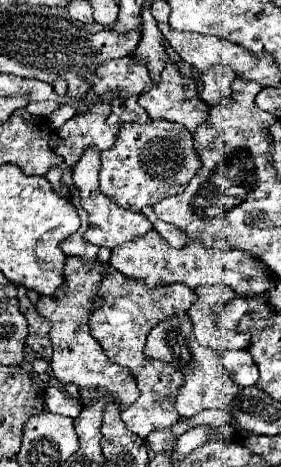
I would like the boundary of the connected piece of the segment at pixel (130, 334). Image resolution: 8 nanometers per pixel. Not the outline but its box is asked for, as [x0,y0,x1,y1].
[89,268,195,438]

